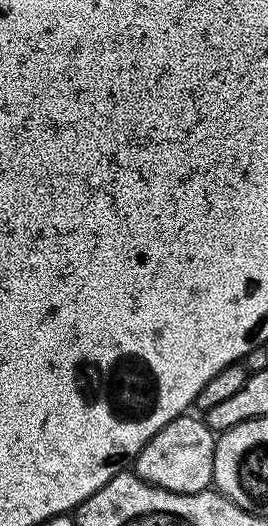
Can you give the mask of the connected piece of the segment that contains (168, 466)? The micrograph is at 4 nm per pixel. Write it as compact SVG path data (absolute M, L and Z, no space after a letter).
M202 417L174 418L157 432L133 459L134 473L151 486L178 494L199 494L213 482L213 452L216 435Z

